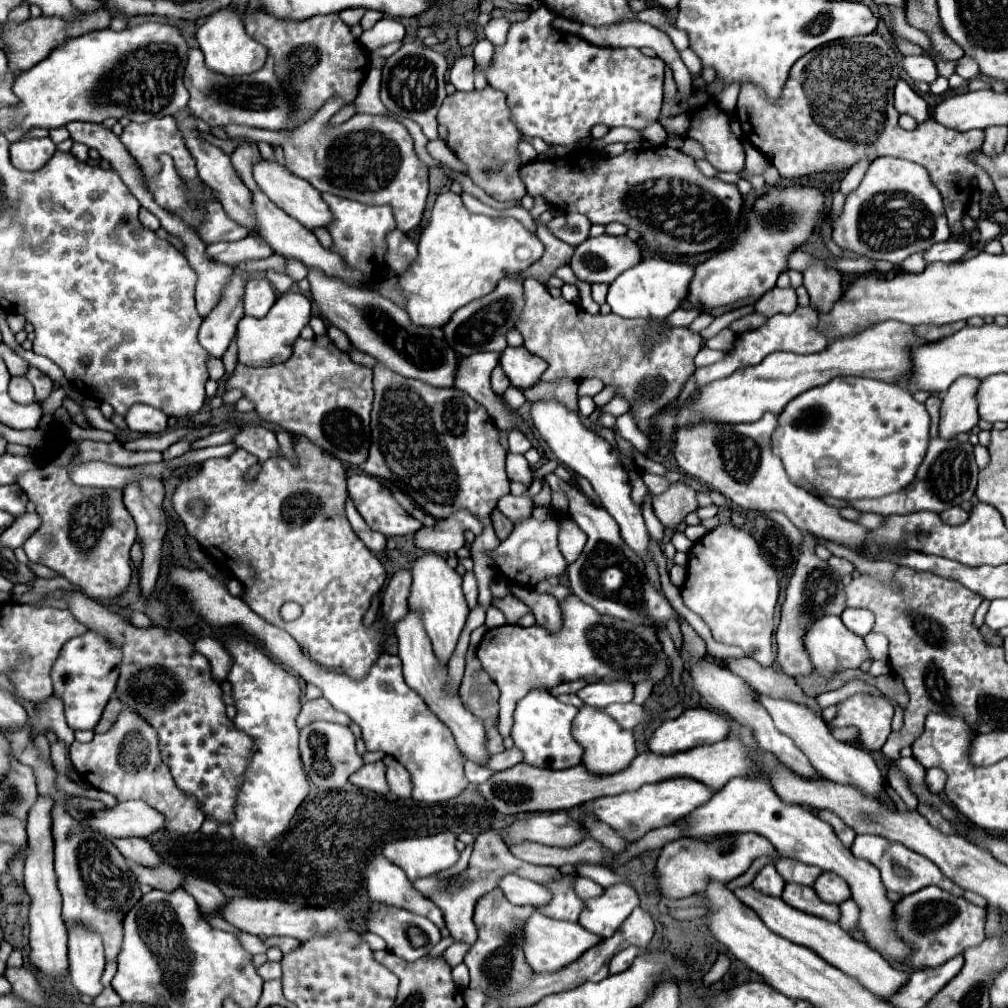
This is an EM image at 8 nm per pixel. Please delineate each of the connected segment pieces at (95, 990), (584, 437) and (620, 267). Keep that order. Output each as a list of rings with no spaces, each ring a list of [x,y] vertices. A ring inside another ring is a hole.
[[[88,928],[68,930],[68,958],[72,986],[84,996],[98,996],[102,992],[100,976],[104,972],[102,938]]]
[[[550,400],[550,402],[534,402],[530,414],[532,414],[532,420],[534,420],[534,428],[548,442],[550,450],[554,452],[554,456],[562,464],[566,464],[572,472],[584,476],[592,484],[594,492],[602,500],[602,508],[618,522],[620,534],[622,534],[624,542],[638,556],[650,556],[648,554],[648,540],[650,540],[650,536],[648,536],[648,530],[644,526],[644,518],[642,518],[640,506],[636,506],[630,500],[628,474],[620,466],[616,450],[604,438],[600,438],[600,436],[592,434],[588,428],[584,428],[576,412],[566,410],[562,404],[554,402],[554,400]],[[624,474],[626,474],[626,482],[624,482]]]
[[[602,234],[598,238],[586,238],[580,246],[576,246],[568,266],[582,282],[610,284],[640,260],[642,248],[638,244],[624,236]]]

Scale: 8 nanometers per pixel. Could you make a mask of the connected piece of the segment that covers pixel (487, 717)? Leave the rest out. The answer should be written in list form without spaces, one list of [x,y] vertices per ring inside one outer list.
[[[468,648],[466,654],[466,672],[460,684],[460,696],[464,706],[478,718],[482,718],[486,734],[488,734],[488,752],[498,754],[504,750],[502,736],[496,728],[498,724],[498,686],[492,682],[492,678],[482,670],[476,650]]]

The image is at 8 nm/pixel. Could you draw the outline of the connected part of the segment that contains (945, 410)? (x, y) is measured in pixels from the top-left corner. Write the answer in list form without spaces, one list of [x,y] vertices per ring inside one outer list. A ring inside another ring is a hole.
[[[958,378],[944,394],[942,394],[942,408],[940,408],[940,426],[938,426],[938,432],[940,432],[940,438],[944,440],[950,440],[950,438],[956,438],[958,434],[962,432],[970,432],[976,424],[978,424],[978,416],[976,416],[976,386],[980,382],[972,382],[970,378]]]

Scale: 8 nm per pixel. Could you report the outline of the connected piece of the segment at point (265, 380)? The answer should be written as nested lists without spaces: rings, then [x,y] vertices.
[[[318,336],[312,340],[298,338],[292,346],[292,356],[276,366],[268,368],[252,368],[252,366],[236,366],[234,374],[226,380],[226,388],[240,388],[244,396],[254,402],[254,410],[266,422],[278,424],[290,434],[302,434],[308,440],[322,446],[332,456],[348,462],[360,464],[368,456],[370,444],[370,408],[372,408],[372,370],[354,364],[348,354],[338,350],[328,336]]]

